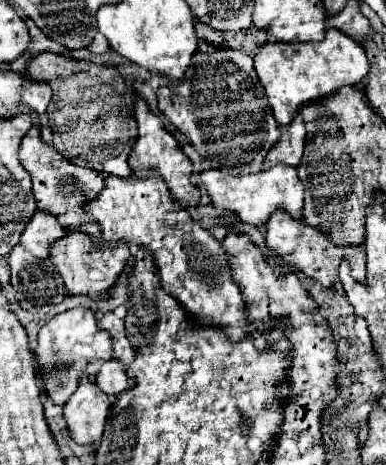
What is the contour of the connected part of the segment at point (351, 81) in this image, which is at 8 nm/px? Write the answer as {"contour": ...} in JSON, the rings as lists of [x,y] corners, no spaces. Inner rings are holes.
{"contour":[[[327,29],[325,39],[319,43],[263,43],[255,47],[253,61],[279,125],[289,123],[303,103],[325,97],[343,85],[357,87],[369,73],[365,49],[337,29]]]}

